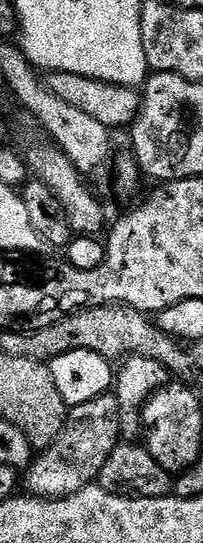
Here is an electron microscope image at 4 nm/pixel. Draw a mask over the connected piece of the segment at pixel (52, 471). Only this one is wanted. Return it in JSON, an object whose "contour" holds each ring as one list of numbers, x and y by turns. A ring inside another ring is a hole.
{"contour":[[113,392,105,393,88,403,73,406,69,410,66,426,60,436,49,449,41,450,25,470,25,492,31,497,47,499,76,495,76,491,86,489,97,482,104,463,108,463,108,455,112,455,121,437,120,407]]}

